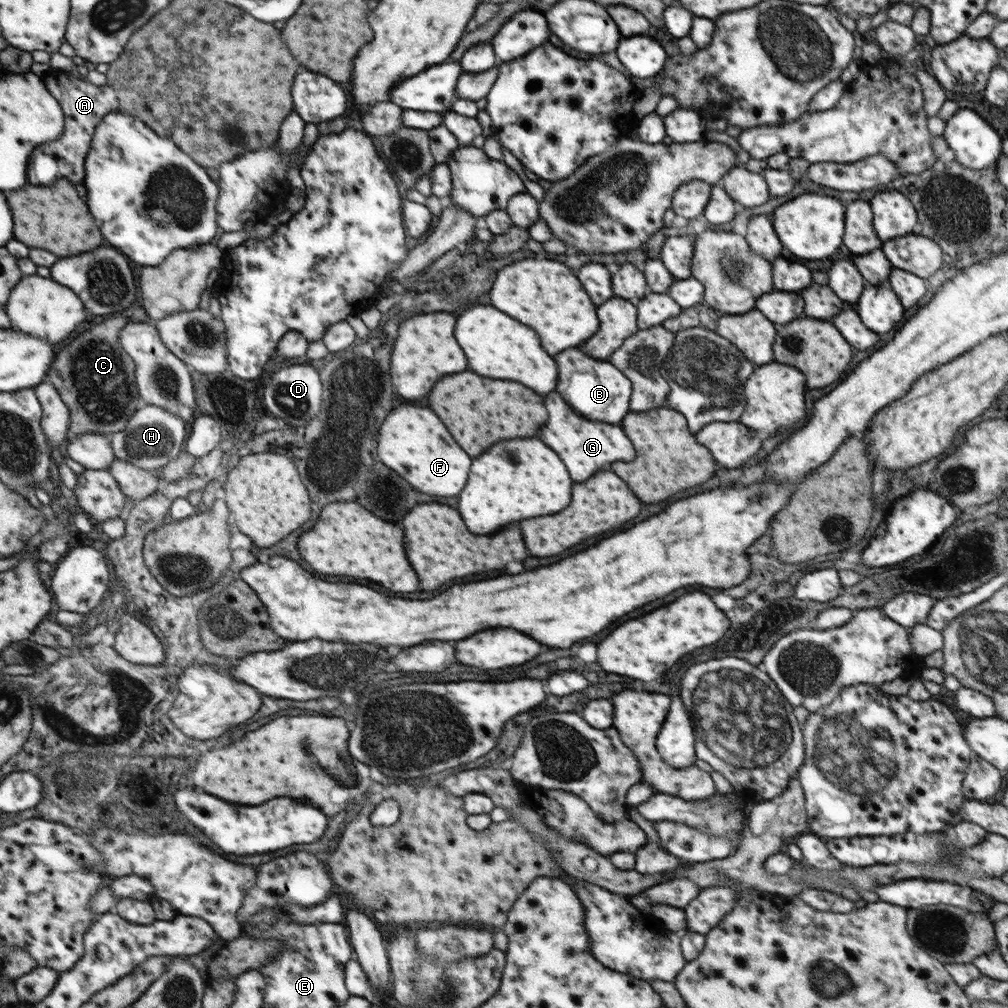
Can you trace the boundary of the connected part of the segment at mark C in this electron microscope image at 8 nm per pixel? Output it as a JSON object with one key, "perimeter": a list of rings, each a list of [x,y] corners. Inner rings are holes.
{"perimeter":[[[112,318],[96,324],[90,330],[82,330],[78,338],[72,338],[68,346],[61,346],[53,366],[49,368],[46,382],[52,384],[70,411],[70,436],[86,433],[112,435],[124,431],[130,416],[146,402],[136,386],[137,364],[120,346],[118,334],[124,328],[126,318]]]}

